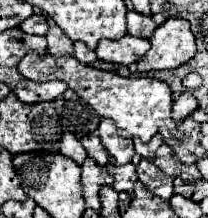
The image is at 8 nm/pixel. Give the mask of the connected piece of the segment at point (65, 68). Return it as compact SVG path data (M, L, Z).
M28 52L20 64L18 72L32 80L32 82L50 82L50 80L62 80L66 82L82 100L86 100L100 118L114 120L118 134L122 138L140 138L148 142L170 118L172 112L172 90L166 82L146 78L146 76L130 76L122 78L114 72L96 70L92 66L86 66L78 62L76 58L56 58L56 56L38 56L36 52Z

